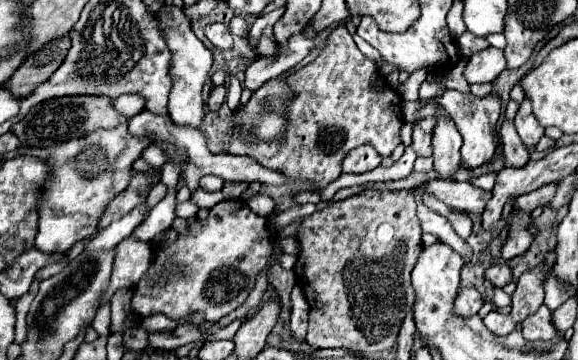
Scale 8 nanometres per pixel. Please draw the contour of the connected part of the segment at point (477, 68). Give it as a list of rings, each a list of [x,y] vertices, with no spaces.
[[[489,48],[489,50],[481,50],[481,52],[469,56],[463,76],[469,84],[493,82],[503,68],[505,68],[503,50]]]

